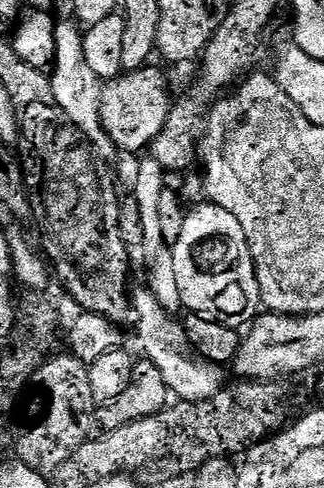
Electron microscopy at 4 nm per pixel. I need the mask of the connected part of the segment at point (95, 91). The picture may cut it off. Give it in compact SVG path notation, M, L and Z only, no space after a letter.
M60 20L55 26L57 49L55 50L55 62L49 71L51 92L56 105L67 111L69 121L73 121L77 129L81 129L87 142L100 156L116 154L115 143L107 135L101 119L101 93L103 92L101 80L95 76L93 69L89 69L89 61L85 61L84 32L74 20L71 21Z

